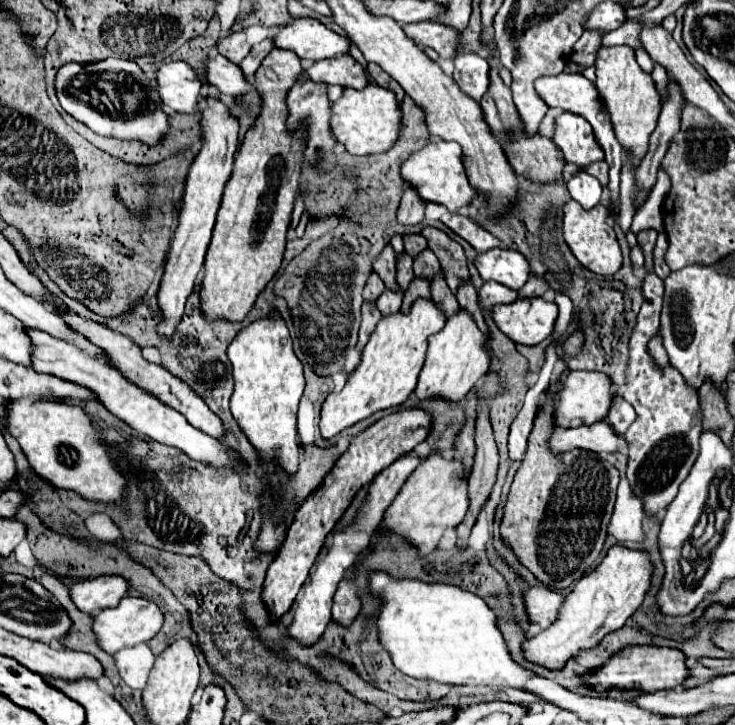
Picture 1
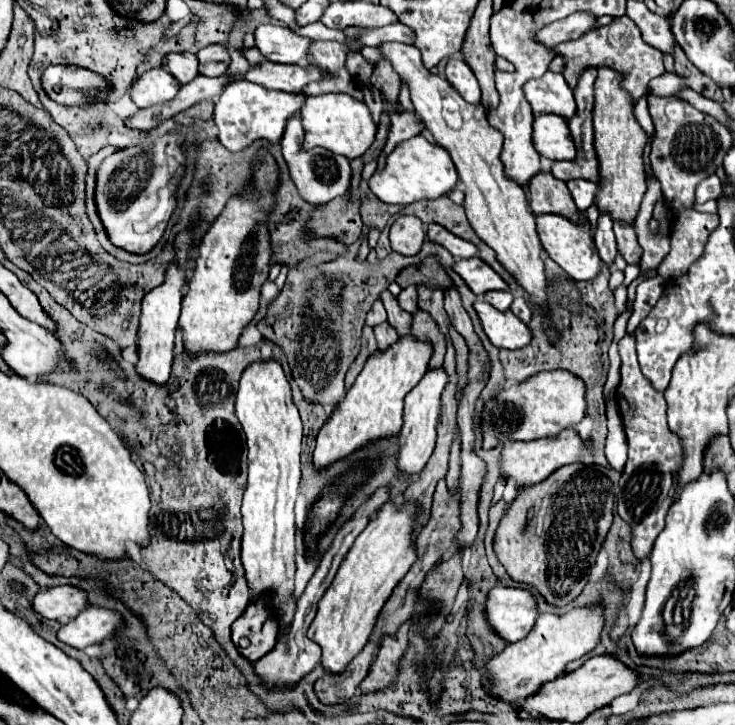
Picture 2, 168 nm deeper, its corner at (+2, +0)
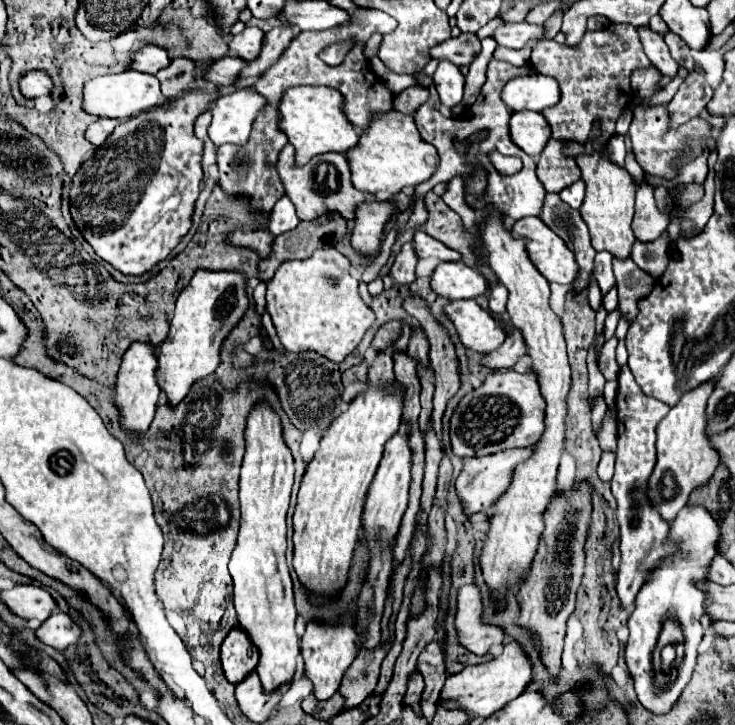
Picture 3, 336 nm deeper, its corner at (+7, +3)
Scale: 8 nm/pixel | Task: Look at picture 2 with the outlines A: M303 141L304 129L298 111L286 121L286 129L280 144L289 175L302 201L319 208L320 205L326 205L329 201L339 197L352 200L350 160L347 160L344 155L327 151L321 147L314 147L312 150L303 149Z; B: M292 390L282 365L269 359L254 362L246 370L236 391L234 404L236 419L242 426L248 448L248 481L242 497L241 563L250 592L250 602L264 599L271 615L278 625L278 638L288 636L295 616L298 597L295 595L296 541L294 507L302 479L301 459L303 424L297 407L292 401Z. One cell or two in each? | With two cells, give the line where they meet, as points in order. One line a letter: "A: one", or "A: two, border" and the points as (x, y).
A: one
B: one

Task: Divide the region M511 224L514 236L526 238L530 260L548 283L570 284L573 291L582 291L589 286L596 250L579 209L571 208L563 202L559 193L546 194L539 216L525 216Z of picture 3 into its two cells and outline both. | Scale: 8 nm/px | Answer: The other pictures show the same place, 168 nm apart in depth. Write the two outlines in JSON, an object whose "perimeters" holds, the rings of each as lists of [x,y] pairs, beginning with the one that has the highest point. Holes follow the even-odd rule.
{"perimeters":[[[[550,192],[544,197],[539,217],[555,234],[566,241],[576,255],[580,273],[572,282],[573,291],[582,291],[589,285],[593,274],[593,260],[596,250],[591,243],[589,230],[580,215],[579,209],[571,208],[563,202],[559,193]]],[[[525,216],[511,224],[514,236],[526,238],[530,260],[548,283],[571,285],[574,282],[580,267],[562,237],[551,231],[539,216]]]]}

